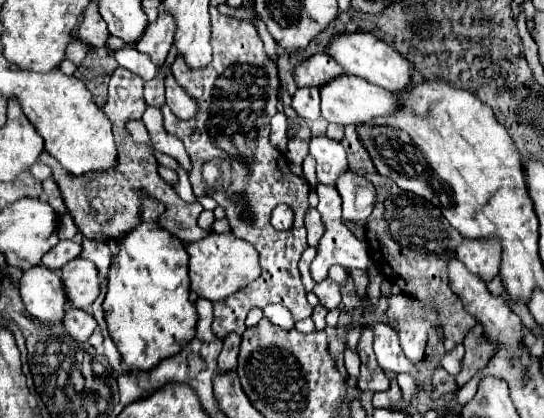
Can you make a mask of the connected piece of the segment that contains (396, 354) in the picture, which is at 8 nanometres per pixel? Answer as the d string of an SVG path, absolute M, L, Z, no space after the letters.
M379 318L369 322L369 328L373 328L373 336L375 336L375 356L377 362L383 370L393 370L393 372L409 372L413 374L417 368L415 364L401 352L399 346L399 338L393 332L391 326L387 326L385 322L381 322Z

